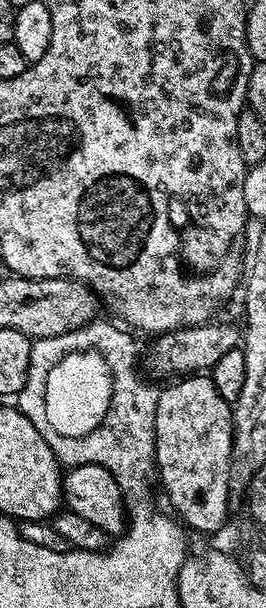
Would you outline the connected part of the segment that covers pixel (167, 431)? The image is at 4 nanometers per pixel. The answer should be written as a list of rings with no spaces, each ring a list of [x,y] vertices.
[[[207,374],[185,376],[166,387],[159,393],[156,408],[157,480],[163,483],[175,507],[174,515],[188,529],[214,534],[229,519],[229,464],[234,442],[232,405],[217,394],[217,386],[213,386]]]

